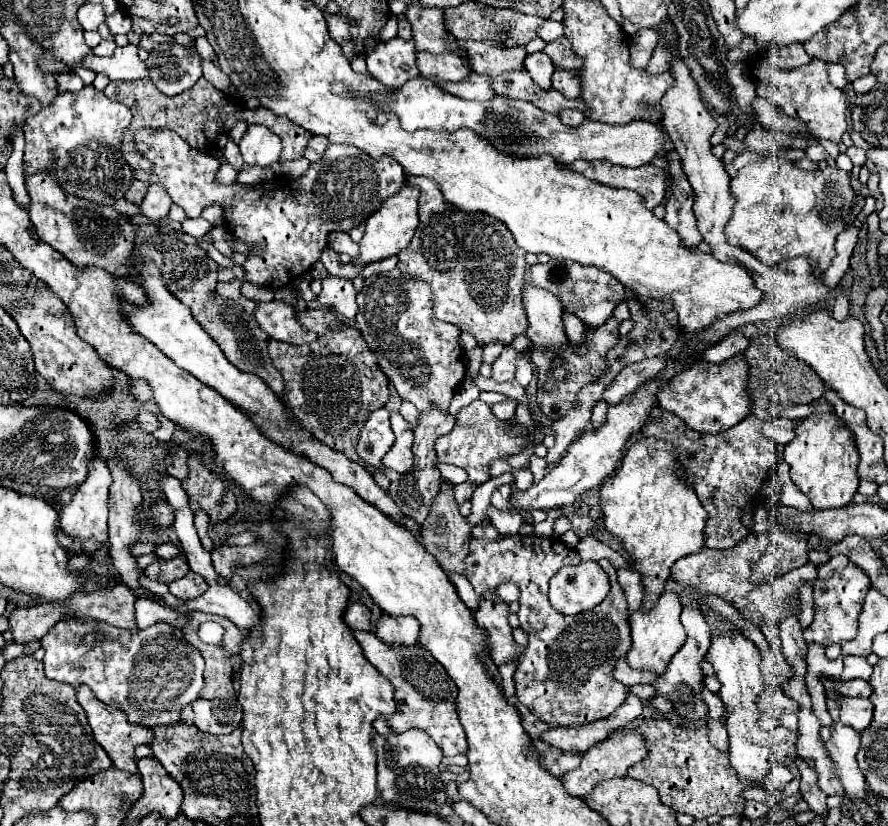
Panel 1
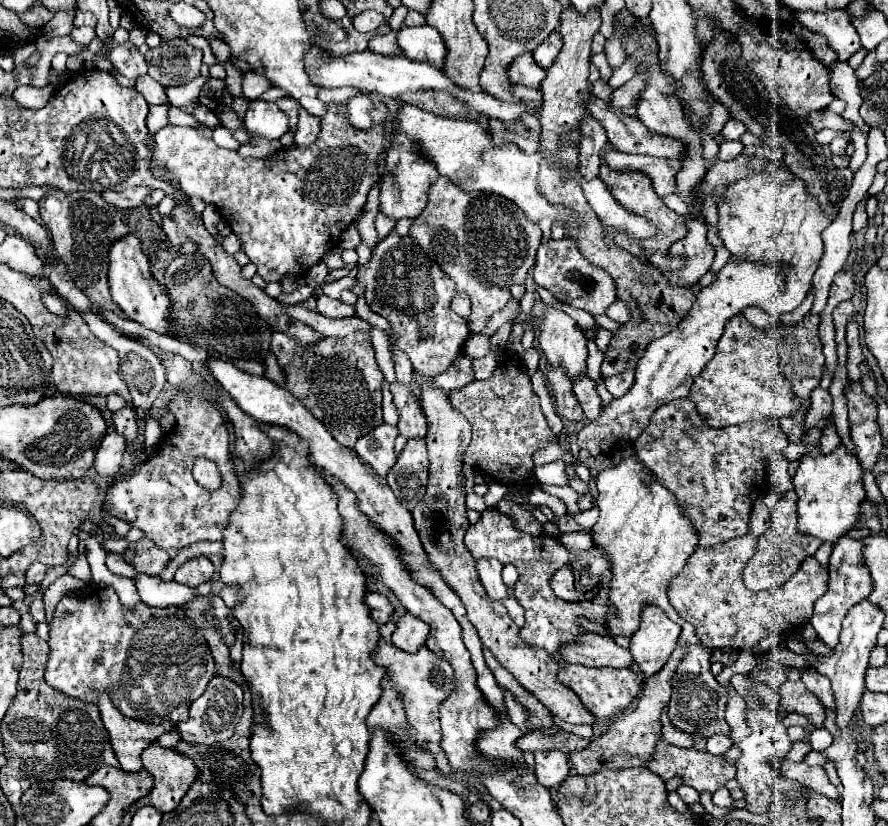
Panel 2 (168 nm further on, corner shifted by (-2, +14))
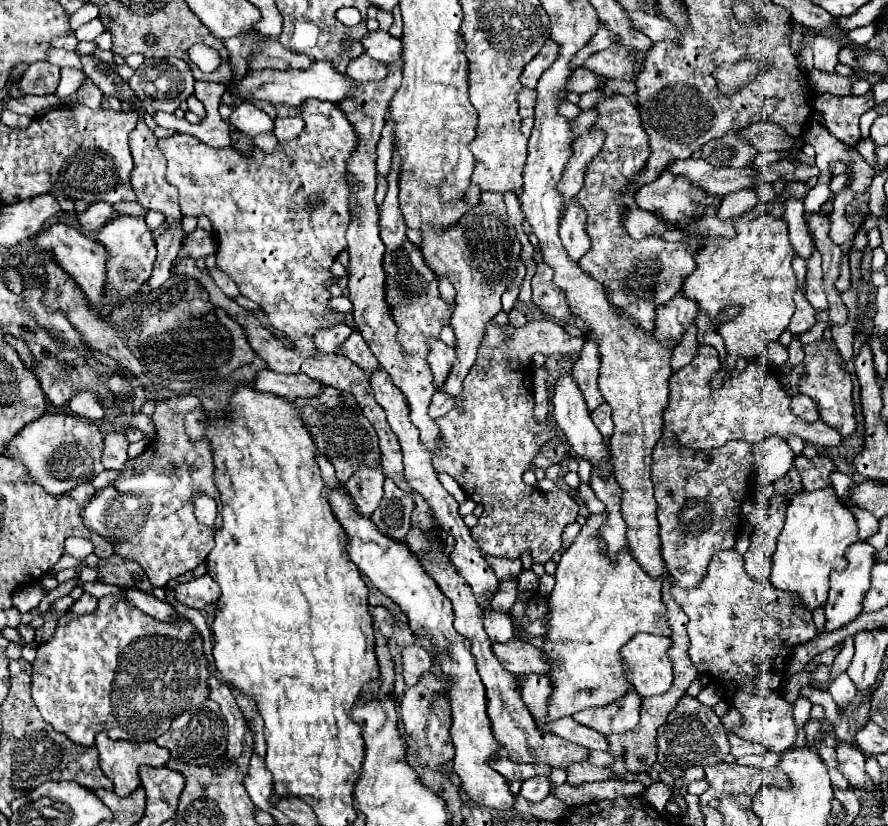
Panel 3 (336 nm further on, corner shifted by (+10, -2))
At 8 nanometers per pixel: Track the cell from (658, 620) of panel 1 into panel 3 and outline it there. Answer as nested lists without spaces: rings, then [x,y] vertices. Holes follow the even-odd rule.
[[[636,634],[622,650],[624,676],[628,684],[642,696],[662,694],[672,684],[672,666],[666,650],[670,638],[654,634]]]

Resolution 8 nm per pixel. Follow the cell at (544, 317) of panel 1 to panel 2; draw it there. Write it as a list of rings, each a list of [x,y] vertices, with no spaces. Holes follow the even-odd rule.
[[[546,306],[546,318],[538,336],[538,344],[554,368],[566,370],[570,382],[576,382],[586,374],[586,338],[568,314]]]

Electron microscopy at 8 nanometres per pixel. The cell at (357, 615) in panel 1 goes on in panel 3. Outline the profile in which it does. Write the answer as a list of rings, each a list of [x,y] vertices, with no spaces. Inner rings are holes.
[[[378,606],[378,608],[372,608],[370,614],[372,614],[372,628],[380,630],[384,634],[384,638],[390,638],[392,636],[392,624],[394,624],[394,618],[390,616],[390,612],[386,608]]]

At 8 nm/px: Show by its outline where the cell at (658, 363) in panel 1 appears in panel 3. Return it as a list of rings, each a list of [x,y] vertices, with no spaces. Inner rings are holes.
[[[600,404],[594,412],[592,412],[592,422],[596,424],[596,428],[600,430],[602,436],[612,436],[612,410],[608,408],[608,404]]]

